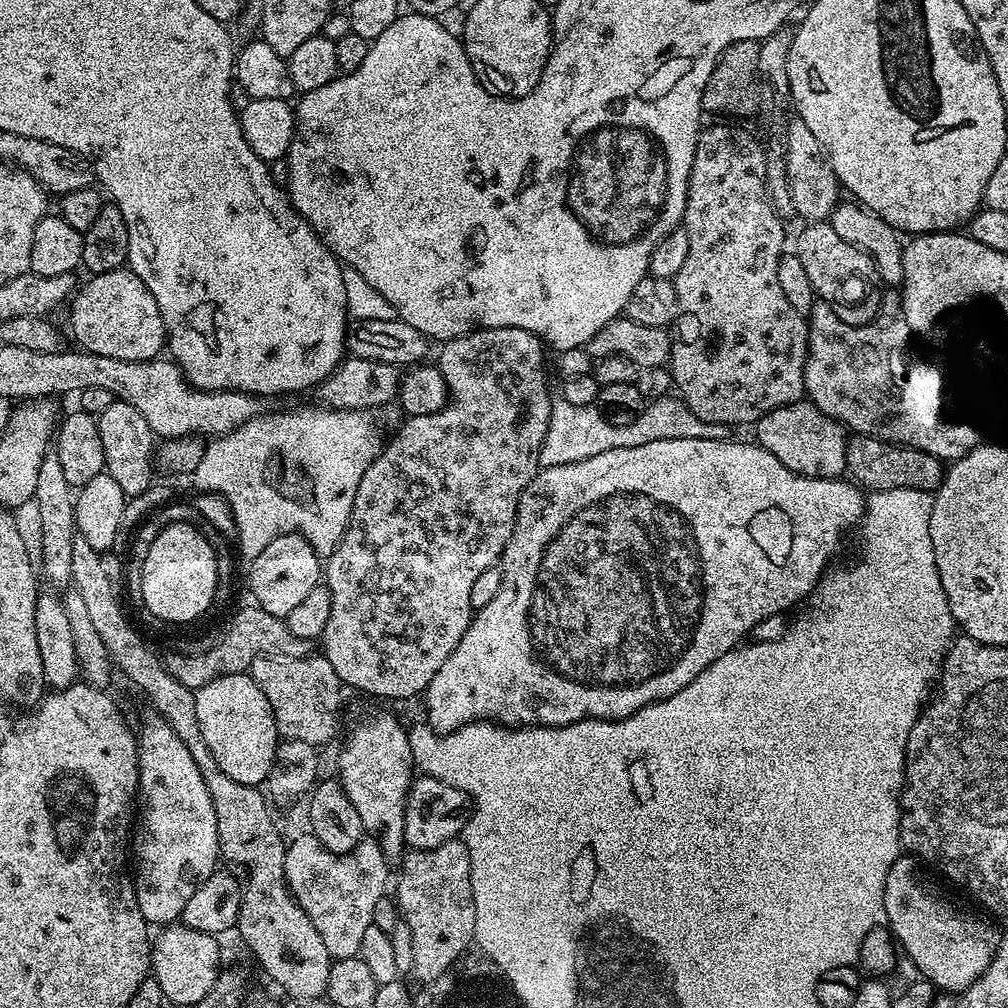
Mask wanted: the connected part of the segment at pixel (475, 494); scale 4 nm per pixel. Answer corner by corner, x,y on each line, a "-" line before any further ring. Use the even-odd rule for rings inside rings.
477,328
468,332
464,336
459,336
453,340
443,341
440,352
440,361
438,367
444,380
448,384
448,401
444,408
438,409
436,413
422,414
421,416
408,416
396,432
396,437
392,441
383,445
382,451
373,460
372,465
362,474
362,482
358,482
358,490
354,494
354,506
350,510
350,518
346,530
342,534
342,538
338,542
336,549
326,558
326,563
322,568
322,580
328,589
328,617
326,618
326,626
322,643
324,650
322,656
328,660
330,666
334,668
337,678
341,685
357,688
360,692
369,692
372,696
381,696
384,700
408,700
411,696
419,697
428,691
428,683
434,678
434,674
438,674
438,670
442,666
442,662
446,660
454,649
458,646
458,642
462,638
462,634
468,629
468,624
472,621
474,609
470,602
470,588
477,581
478,576
486,571
487,568
493,567
504,554
504,543
508,540
508,533
512,531
512,524
516,520
516,501
520,499
520,493
523,492
526,481
529,479
530,472
528,468
528,452
536,452
540,448
540,443
544,440
544,435
548,432
548,407
551,406
552,400
548,397
548,384
544,381
544,352
546,353
546,345
543,340
539,340
534,334
530,334
530,330
518,330
517,328

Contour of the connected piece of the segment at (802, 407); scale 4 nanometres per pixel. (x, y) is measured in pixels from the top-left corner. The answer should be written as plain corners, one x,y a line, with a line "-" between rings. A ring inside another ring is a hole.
811,402
787,404
778,410
770,410
770,414
757,420
754,425
755,443
761,448
770,450
786,470
799,476
807,476
813,471
816,460
828,460
841,447
840,432
842,428
837,421
832,420
818,406

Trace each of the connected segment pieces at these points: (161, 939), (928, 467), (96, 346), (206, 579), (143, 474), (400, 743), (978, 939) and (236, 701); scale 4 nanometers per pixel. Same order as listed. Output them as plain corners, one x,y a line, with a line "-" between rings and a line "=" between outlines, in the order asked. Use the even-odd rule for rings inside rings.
173,922
161,927
155,933
150,948
150,972
156,977
158,986
162,986
162,994
169,1005
184,1004
190,1006
194,1002
202,1002
210,990
217,987
218,977
222,972
220,966
220,944
215,935
194,928
184,922
=
856,434
851,438
853,440
849,442
848,449
847,444
843,449
844,464
849,472
847,475
869,493
885,492
895,488
913,488
935,493
940,481
944,479
945,465
935,456
929,456
927,452
917,452
914,448
879,440
876,436
=
127,271
101,272
91,277
88,285
81,287
71,297
72,332
81,349
97,352
110,358
125,359
124,347
132,340
135,332
140,332
141,360
154,360
161,355
160,347
166,344
164,319
154,302
154,294
144,288
138,277
=
171,524
154,538
138,577
140,596
152,616
172,624
196,620
218,592
218,570
212,543
192,524
=
113,399
106,410
102,410
96,416
98,426
98,438
102,438
102,454
104,455
104,466
106,472
118,482
124,491
125,497
142,494
144,491
153,487
152,481
152,462
154,466
154,446
152,450
152,440
154,434
146,422
124,400
=
388,712
366,717
364,724
349,734
340,752
338,779
346,790
346,798
354,802
354,810
358,810
358,818
362,818
365,833
380,832
378,843
385,857
392,862
399,861
406,851
404,811
414,779
408,728
=
901,854
890,866
884,887
884,915
903,953
913,960
919,975
948,994
970,987
996,954
998,932
988,924
959,912
928,876
916,869
917,857
=
243,672
216,676
208,684
195,689
195,693
198,726
202,730
202,738
206,738
206,746
210,746
210,754
214,754
214,759
218,761
218,766
222,766
222,770
226,770
226,774
230,774
234,782
263,785
263,780
269,779
278,743
276,719
270,710
266,694
262,694
259,686
252,681
251,675

